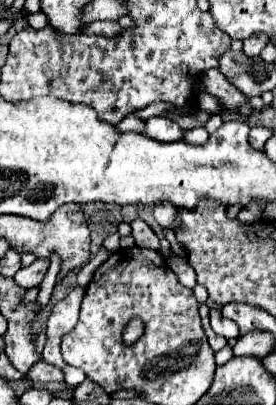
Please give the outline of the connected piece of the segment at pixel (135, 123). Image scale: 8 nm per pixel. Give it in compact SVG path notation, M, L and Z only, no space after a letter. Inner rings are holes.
M130 114L130 116L126 116L120 124L116 124L116 128L118 128L120 132L128 132L128 130L132 130L132 132L142 132L142 130L144 130L144 120L138 118L138 116L134 116L134 114Z

